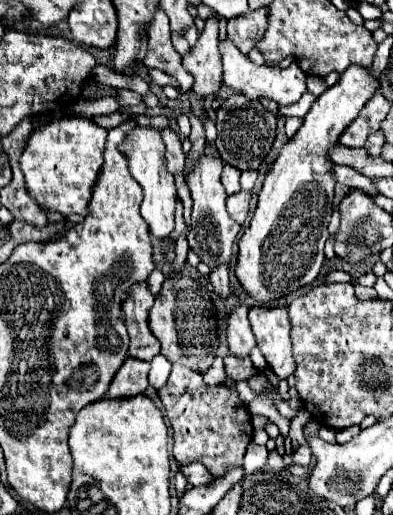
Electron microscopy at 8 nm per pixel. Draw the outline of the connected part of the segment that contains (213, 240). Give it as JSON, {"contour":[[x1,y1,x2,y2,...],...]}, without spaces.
{"contour":[[206,144,204,152,198,156,198,160,192,164,192,168,186,172,186,182,192,192,192,200,194,200,192,228,188,232,188,244,200,256,200,260,206,262,210,268,216,268,218,264,230,260,234,240,240,232,240,224,236,224,226,212,226,196,228,194,220,182,222,168,224,168,224,162]]}

